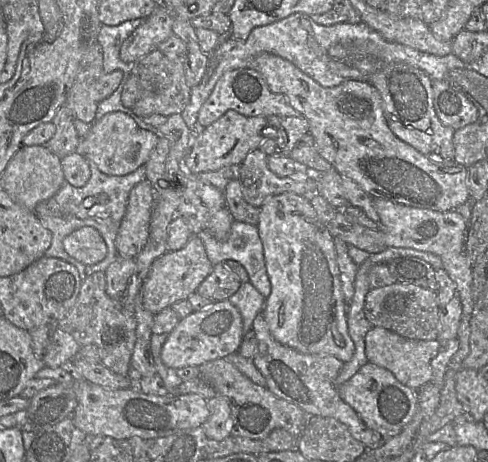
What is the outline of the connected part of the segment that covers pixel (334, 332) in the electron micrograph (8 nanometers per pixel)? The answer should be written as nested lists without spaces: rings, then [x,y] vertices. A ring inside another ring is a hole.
[[[285,192],[269,197],[260,207],[258,232],[271,283],[263,315],[273,338],[304,354],[332,355],[349,361],[355,345],[347,329],[334,238],[318,219],[309,196]]]

